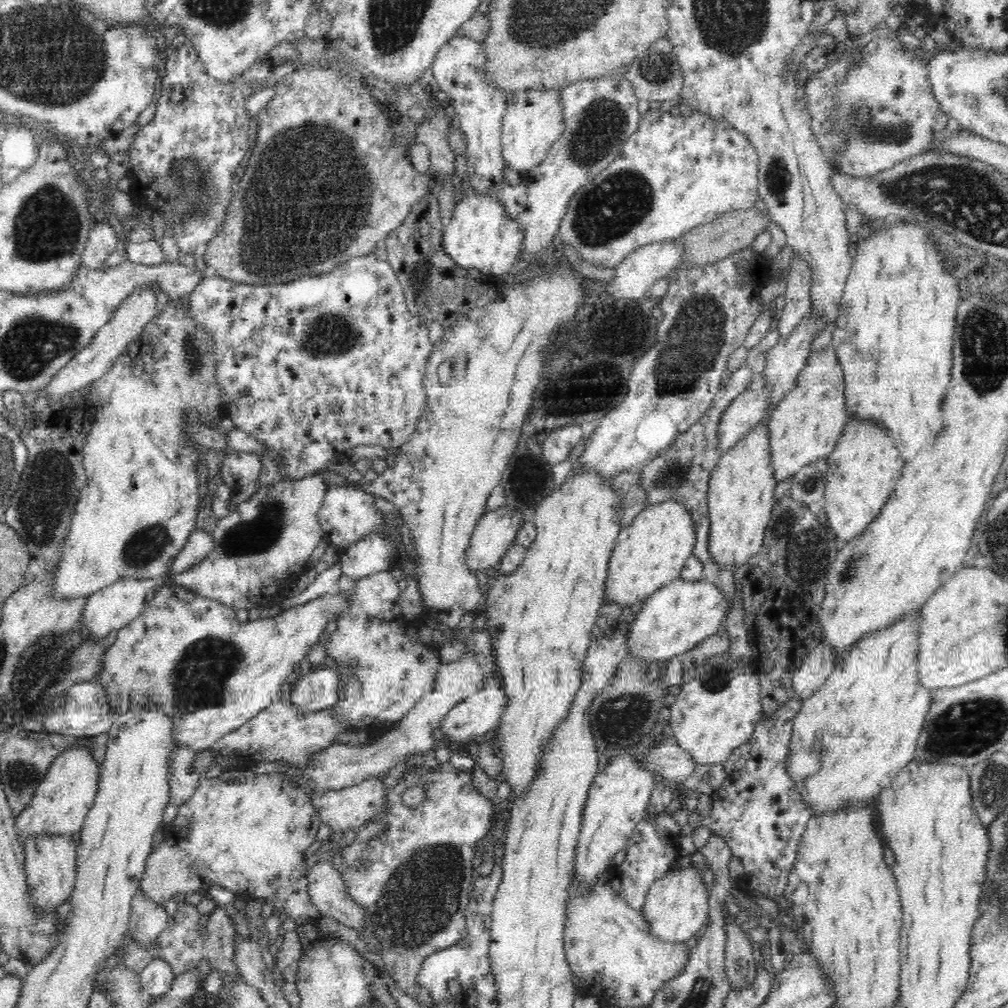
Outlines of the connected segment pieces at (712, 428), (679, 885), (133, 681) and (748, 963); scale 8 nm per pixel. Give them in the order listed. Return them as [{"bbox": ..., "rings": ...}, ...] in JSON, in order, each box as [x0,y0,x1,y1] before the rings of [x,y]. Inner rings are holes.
[{"bbox":[642,329,782,596],"rings":[[[771,329],[760,344],[757,344],[753,349],[748,351],[745,363],[738,372],[730,375],[725,389],[715,399],[713,405],[704,415],[704,418],[701,418],[698,422],[690,426],[684,434],[680,434],[674,441],[673,446],[670,446],[669,450],[660,453],[656,457],[656,460],[647,462],[642,467],[642,481],[644,481],[644,485],[650,491],[650,498],[648,498],[646,505],[648,503],[661,501],[662,499],[678,497],[690,507],[690,510],[693,510],[694,519],[697,522],[697,545],[694,548],[694,555],[704,561],[705,579],[714,581],[714,583],[720,585],[730,596],[734,596],[732,569],[726,563],[720,565],[716,561],[716,557],[712,553],[712,545],[710,545],[711,522],[710,507],[708,507],[709,480],[714,467],[717,465],[723,453],[721,452],[720,444],[721,422],[722,418],[725,417],[726,410],[734,402],[735,398],[738,398],[740,394],[748,390],[754,375],[765,370],[769,352],[778,344],[781,338],[782,333],[780,329]]]},{"bbox":[642,864,710,942],"rings":[[[693,864],[668,871],[654,886],[646,898],[642,913],[650,921],[654,932],[669,942],[688,941],[707,924],[710,910],[710,887],[704,882],[704,866]]]},{"bbox":[96,583,356,750],"rings":[[[171,583],[160,590],[160,594],[150,602],[150,606],[147,606],[142,614],[138,615],[138,618],[135,618],[128,626],[119,630],[114,644],[112,644],[105,657],[104,671],[101,672],[99,680],[96,683],[105,688],[106,696],[110,697],[113,708],[118,706],[122,714],[129,709],[130,702],[142,703],[156,701],[156,703],[162,703],[162,707],[168,709],[174,718],[175,726],[177,727],[178,746],[190,745],[198,750],[204,750],[211,747],[226,734],[240,729],[267,706],[283,700],[283,687],[287,678],[293,673],[295,664],[300,663],[301,660],[304,660],[310,654],[312,648],[318,644],[318,638],[328,630],[330,624],[337,624],[342,618],[348,616],[348,614],[352,614],[352,610],[356,608],[354,602],[356,602],[356,593],[354,593],[354,590],[344,590],[344,592],[338,590],[330,591],[322,596],[313,598],[310,602],[283,610],[276,618],[258,618],[254,621],[241,623],[236,618],[233,608],[210,598],[204,598],[195,592],[188,591],[182,585]]]},{"bbox":[725,918,758,990],"rings":[[[728,918],[726,931],[729,933],[729,942],[726,946],[725,971],[731,988],[734,990],[742,990],[754,986],[756,978],[758,978],[758,965],[754,960],[754,952],[752,952],[752,942],[744,938],[741,926],[737,926],[732,922],[732,918]]]}]

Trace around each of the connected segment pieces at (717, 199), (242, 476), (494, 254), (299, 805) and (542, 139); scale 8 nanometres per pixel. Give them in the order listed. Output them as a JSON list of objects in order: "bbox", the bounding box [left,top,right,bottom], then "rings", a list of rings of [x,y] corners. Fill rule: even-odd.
[{"bbox":[559,109,760,268],"rings":[[[648,109],[642,114],[642,118],[638,128],[634,134],[627,138],[627,141],[622,146],[619,157],[614,159],[605,170],[600,171],[591,182],[582,186],[574,197],[568,203],[566,214],[563,216],[559,233],[562,237],[562,242],[573,246],[580,252],[582,258],[587,262],[600,262],[603,268],[614,268],[619,262],[633,250],[639,246],[649,242],[656,242],[666,239],[678,239],[686,235],[690,230],[701,226],[701,224],[713,221],[715,218],[721,217],[722,214],[728,211],[740,210],[754,205],[759,196],[759,171],[760,171],[760,153],[757,146],[754,145],[752,139],[745,131],[738,130],[738,127],[726,121],[724,117],[712,117],[710,114],[693,109],[690,114],[679,114],[672,116],[672,112],[660,112],[660,109]]]},{"bbox":[219,450,264,492],"rings":[[[232,450],[224,454],[219,476],[222,482],[228,483],[230,488],[237,492],[252,482],[259,483],[262,470],[264,470],[262,456]]]},{"bbox":[444,194,527,280],"rings":[[[468,194],[455,205],[453,218],[445,229],[444,246],[450,256],[463,267],[480,270],[491,280],[507,271],[522,253],[527,238],[526,228],[510,217],[506,205],[494,194]]]},{"bbox":[141,772,322,925],"rings":[[[262,772],[262,774],[248,774],[248,776],[242,775],[238,778],[208,778],[204,775],[200,779],[198,791],[194,794],[193,800],[187,806],[184,806],[178,810],[176,819],[170,828],[172,832],[172,840],[174,840],[174,830],[177,831],[177,838],[174,840],[174,844],[170,845],[168,842],[161,844],[160,848],[156,852],[152,852],[146,862],[145,876],[141,880],[142,889],[152,897],[152,899],[158,901],[158,903],[164,902],[168,898],[172,898],[174,894],[187,894],[191,892],[200,892],[206,894],[208,888],[213,884],[222,885],[228,890],[231,890],[239,898],[245,901],[251,901],[253,899],[260,899],[263,902],[268,902],[270,908],[273,908],[273,912],[281,919],[290,918],[298,925],[308,922],[310,920],[316,920],[319,916],[318,908],[311,902],[311,896],[309,893],[309,876],[310,876],[310,864],[306,859],[306,852],[310,850],[310,846],[316,842],[318,838],[318,830],[320,830],[320,824],[322,824],[322,817],[318,813],[318,807],[312,802],[311,791],[305,789],[298,783],[298,779],[294,779],[292,775],[284,772]]]},{"bbox":[501,87,566,174],"rings":[[[522,87],[508,92],[507,106],[502,121],[501,143],[505,164],[521,174],[533,169],[548,156],[554,144],[564,137],[566,103],[560,87]]]}]

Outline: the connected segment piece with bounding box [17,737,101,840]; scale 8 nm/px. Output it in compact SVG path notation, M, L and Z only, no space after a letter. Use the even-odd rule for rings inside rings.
M80 738L70 743L51 762L45 777L38 785L30 805L18 815L18 833L25 838L30 833L81 832L85 818L94 807L100 791L100 762L88 745L92 738Z

